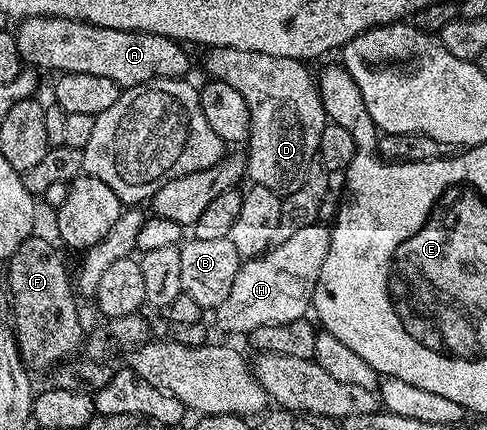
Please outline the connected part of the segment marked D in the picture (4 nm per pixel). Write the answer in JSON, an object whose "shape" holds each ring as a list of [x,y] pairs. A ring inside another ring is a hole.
{"shape":[[[214,47],[205,55],[208,56],[204,59],[204,67],[209,71],[209,76],[211,76],[212,79],[220,79],[226,85],[238,89],[238,93],[242,93],[242,97],[250,109],[250,129],[252,132],[249,133],[246,144],[246,158],[248,161],[248,169],[246,172],[247,178],[251,180],[252,183],[257,183],[266,189],[275,191],[276,194],[281,197],[294,193],[298,189],[302,189],[302,185],[306,181],[308,169],[317,158],[318,141],[322,141],[322,129],[326,122],[322,101],[320,100],[320,91],[317,87],[317,80],[314,78],[314,75],[308,72],[309,64],[298,59],[291,59],[290,57],[274,57],[270,53],[256,53],[254,51],[236,49],[234,47]]]}

